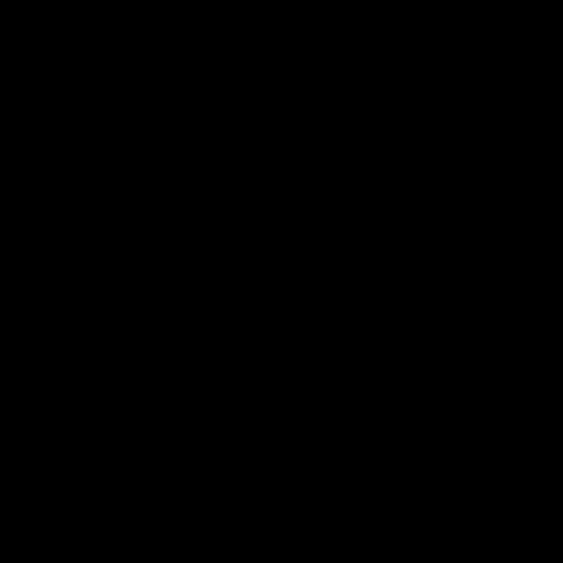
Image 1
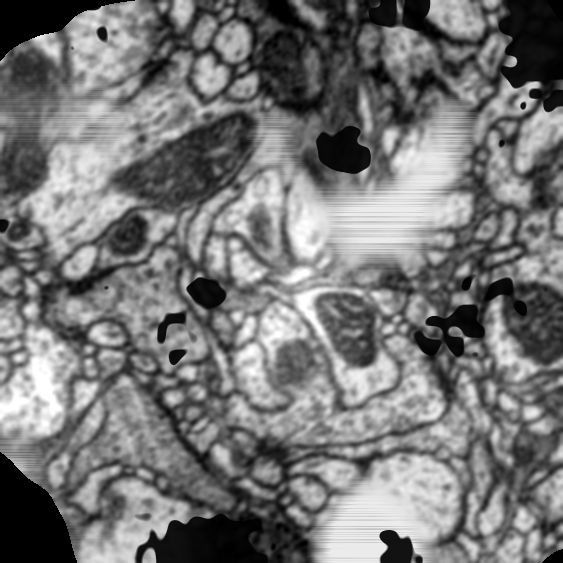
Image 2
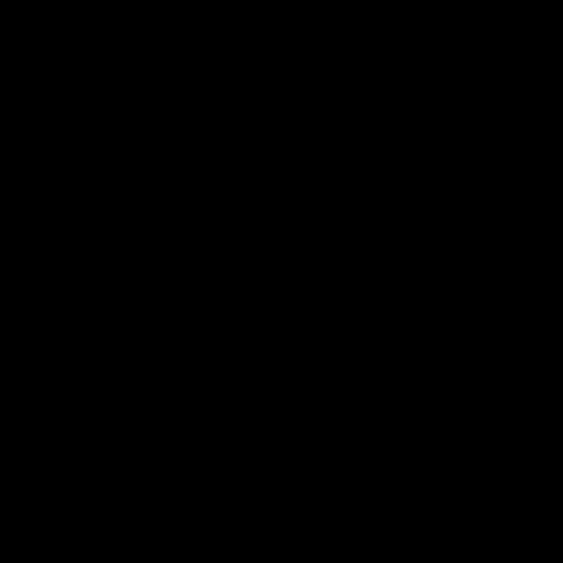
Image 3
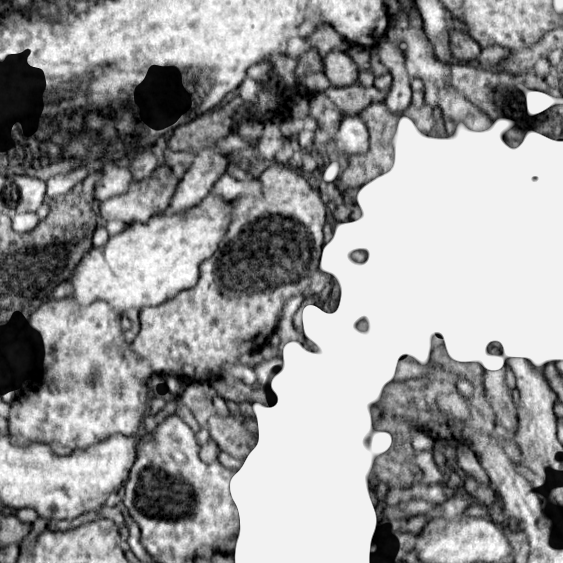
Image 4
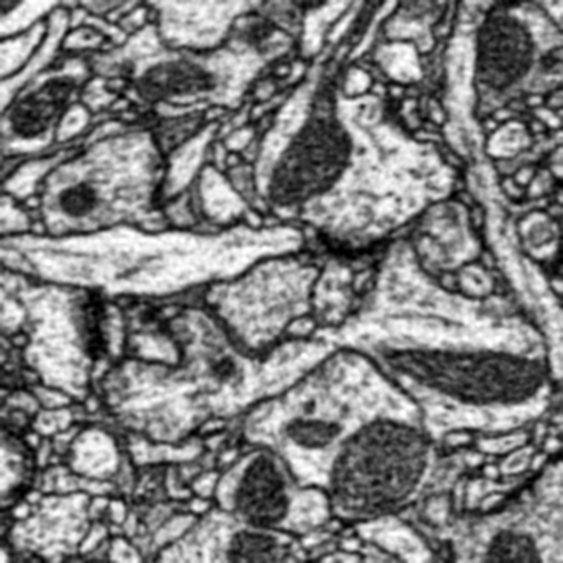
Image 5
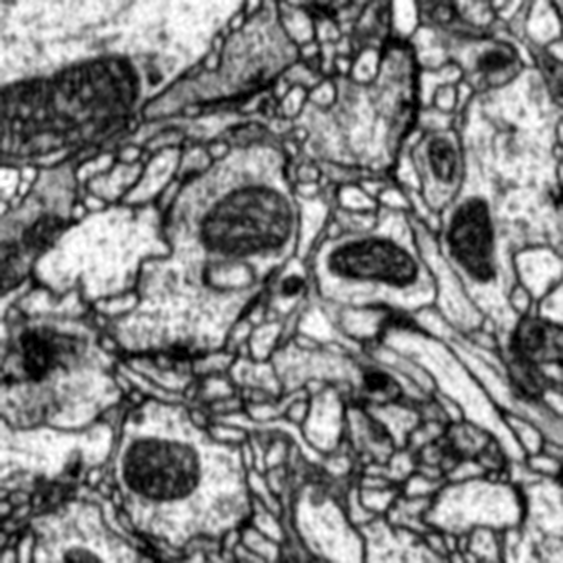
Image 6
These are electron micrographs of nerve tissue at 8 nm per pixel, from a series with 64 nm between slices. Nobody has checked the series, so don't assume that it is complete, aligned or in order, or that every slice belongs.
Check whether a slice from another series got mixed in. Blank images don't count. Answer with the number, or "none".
5

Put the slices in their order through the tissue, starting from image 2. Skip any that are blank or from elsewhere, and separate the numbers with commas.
2, 6, 4

